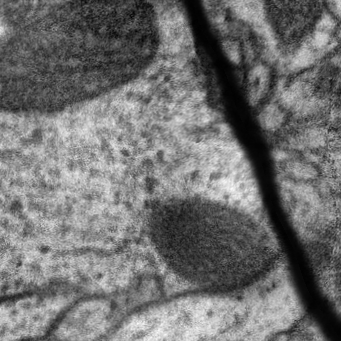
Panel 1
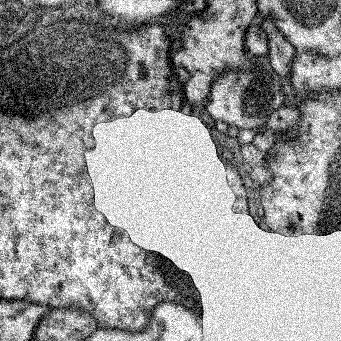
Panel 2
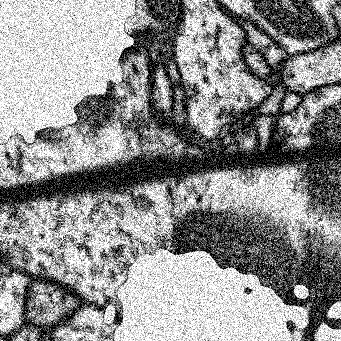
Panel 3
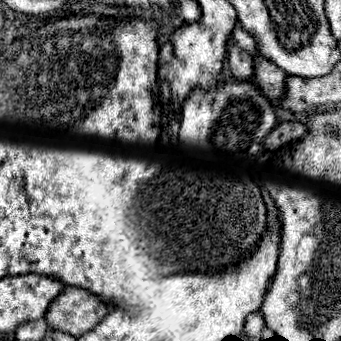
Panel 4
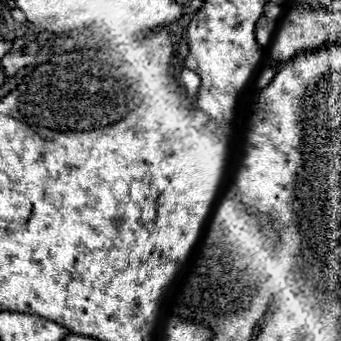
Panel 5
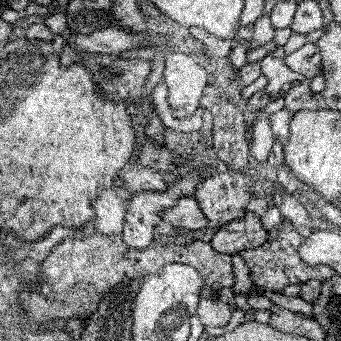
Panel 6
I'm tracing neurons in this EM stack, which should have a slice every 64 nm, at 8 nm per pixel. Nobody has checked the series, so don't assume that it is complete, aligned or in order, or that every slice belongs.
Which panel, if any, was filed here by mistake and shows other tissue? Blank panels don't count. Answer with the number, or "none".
6

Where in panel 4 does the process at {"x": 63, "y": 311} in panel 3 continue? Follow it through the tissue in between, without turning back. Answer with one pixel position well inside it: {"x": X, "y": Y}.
{"x": 77, "y": 310}

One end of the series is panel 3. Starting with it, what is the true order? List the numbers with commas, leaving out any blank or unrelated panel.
3, 5, 2, 4, 1

